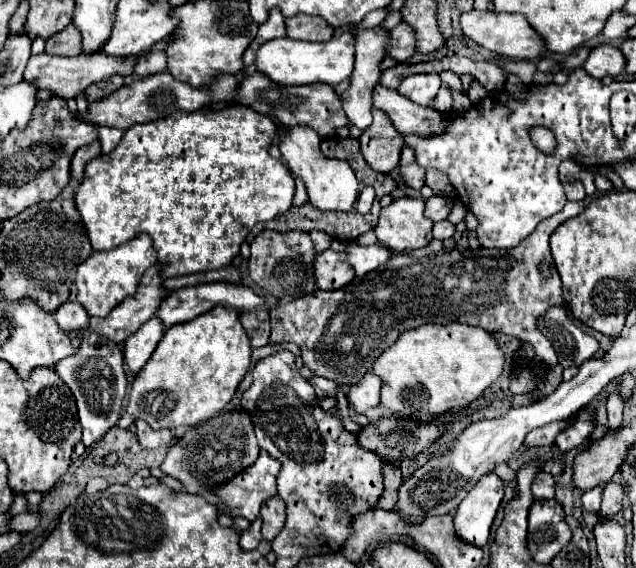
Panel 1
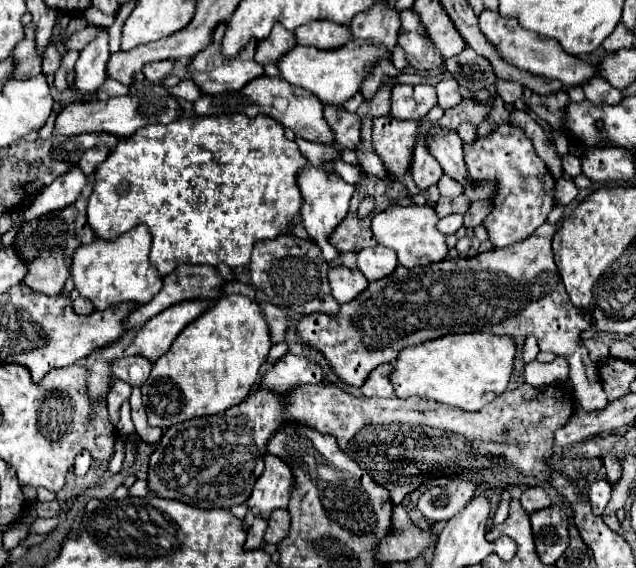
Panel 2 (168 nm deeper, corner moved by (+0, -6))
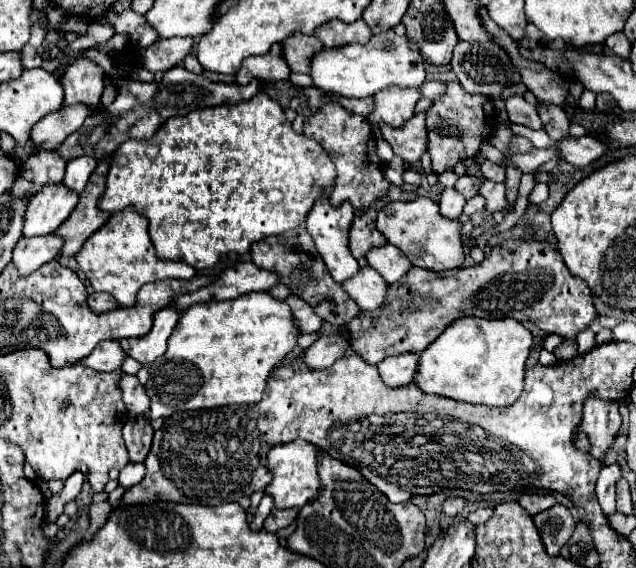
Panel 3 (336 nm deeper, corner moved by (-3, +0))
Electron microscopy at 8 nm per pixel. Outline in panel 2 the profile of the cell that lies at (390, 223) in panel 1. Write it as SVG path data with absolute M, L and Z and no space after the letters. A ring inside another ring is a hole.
M392 206L372 218L372 232L378 240L378 244L388 246L396 250L398 262L406 268L414 266L426 266L432 262L440 262L448 256L448 246L444 234L436 228L438 216L432 206Z

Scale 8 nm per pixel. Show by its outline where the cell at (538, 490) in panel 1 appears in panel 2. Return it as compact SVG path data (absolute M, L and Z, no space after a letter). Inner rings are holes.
M536 486L536 488L528 488L528 490L522 494L520 502L522 502L522 508L524 508L528 514L532 514L532 512L536 512L536 510L548 508L548 506L550 506L550 496L546 494L544 488Z

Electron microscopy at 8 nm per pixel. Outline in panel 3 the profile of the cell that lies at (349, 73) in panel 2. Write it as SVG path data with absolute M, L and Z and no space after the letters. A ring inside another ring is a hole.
M393 30L371 36L367 44L347 44L335 50L323 48L311 58L309 74L313 86L325 94L335 94L343 98L367 98L375 92L395 84L401 88L421 86L425 82L425 66L419 48L411 40L399 38Z

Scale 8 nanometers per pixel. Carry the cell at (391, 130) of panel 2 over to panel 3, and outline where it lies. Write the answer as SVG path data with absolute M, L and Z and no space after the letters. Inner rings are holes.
M415 114L409 122L401 128L393 126L379 126L381 136L389 142L393 152L403 158L405 164L413 164L421 158L427 146L427 128L425 128L425 114Z

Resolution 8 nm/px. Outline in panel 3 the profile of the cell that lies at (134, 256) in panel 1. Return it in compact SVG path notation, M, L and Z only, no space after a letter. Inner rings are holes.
M125 208L113 214L95 234L87 238L79 254L75 256L79 268L85 272L93 290L109 292L119 306L133 306L135 294L143 284L161 282L167 278L189 280L195 276L195 270L185 262L163 262L155 256L155 248L149 240L147 218L137 214L133 208Z

